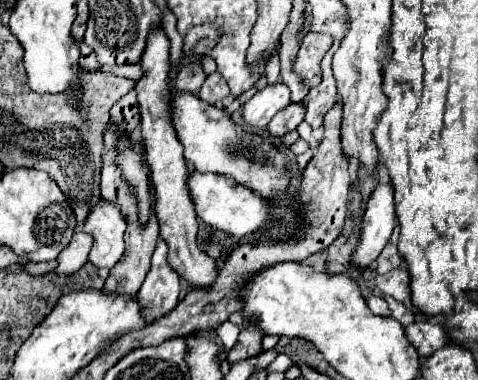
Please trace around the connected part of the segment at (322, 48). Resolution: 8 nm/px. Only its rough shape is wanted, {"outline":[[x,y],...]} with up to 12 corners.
{"outline":[[306,33],[294,73],[308,87],[320,83],[320,61],[330,49],[326,33]]}

